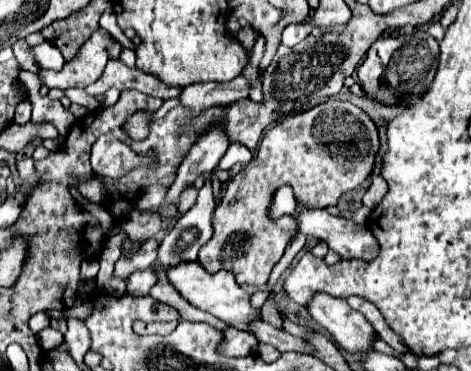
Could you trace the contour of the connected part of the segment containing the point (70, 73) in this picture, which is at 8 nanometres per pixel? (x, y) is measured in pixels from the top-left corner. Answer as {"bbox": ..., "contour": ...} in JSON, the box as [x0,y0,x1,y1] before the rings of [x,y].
{"bbox":[38,28,122,90],"contour":[[[98,28],[78,50],[78,54],[64,64],[62,70],[40,70],[38,78],[42,86],[48,90],[60,88],[86,88],[88,84],[96,82],[106,66],[108,60],[118,58],[122,52],[118,40],[106,32],[104,28]]]}

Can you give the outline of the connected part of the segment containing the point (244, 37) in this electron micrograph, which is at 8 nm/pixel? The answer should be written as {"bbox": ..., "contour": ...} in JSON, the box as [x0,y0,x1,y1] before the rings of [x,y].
{"bbox":[236,26,258,50],"contour":[[[244,26],[236,36],[238,36],[238,40],[240,40],[248,50],[250,50],[250,48],[252,48],[254,38],[258,36],[258,32],[256,32],[256,28],[254,28],[254,26]]]}

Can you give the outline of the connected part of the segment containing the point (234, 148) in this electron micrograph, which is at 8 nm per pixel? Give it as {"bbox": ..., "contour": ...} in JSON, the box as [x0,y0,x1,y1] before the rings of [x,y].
{"bbox":[212,144,252,174],"contour":[[[230,144],[226,154],[222,156],[222,160],[218,162],[216,170],[212,174],[216,174],[218,170],[230,170],[234,164],[248,164],[252,160],[252,152],[246,150],[244,146],[238,146],[238,144]]]}

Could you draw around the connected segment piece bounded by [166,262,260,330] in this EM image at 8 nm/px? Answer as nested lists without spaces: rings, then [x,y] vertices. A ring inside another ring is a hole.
[[[180,262],[178,266],[166,268],[166,276],[172,282],[172,286],[182,294],[182,298],[186,298],[192,306],[196,306],[204,312],[210,312],[212,316],[228,322],[230,326],[234,326],[238,330],[248,330],[248,324],[252,320],[260,318],[260,312],[250,306],[248,290],[242,290],[236,284],[234,276],[226,270],[210,274],[210,272],[206,272],[206,268],[200,262]]]

